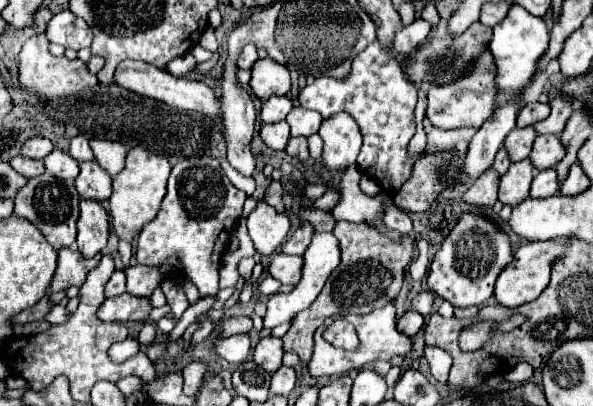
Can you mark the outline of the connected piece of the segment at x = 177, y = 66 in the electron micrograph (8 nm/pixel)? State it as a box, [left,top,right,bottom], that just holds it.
[168,53,196,77]

